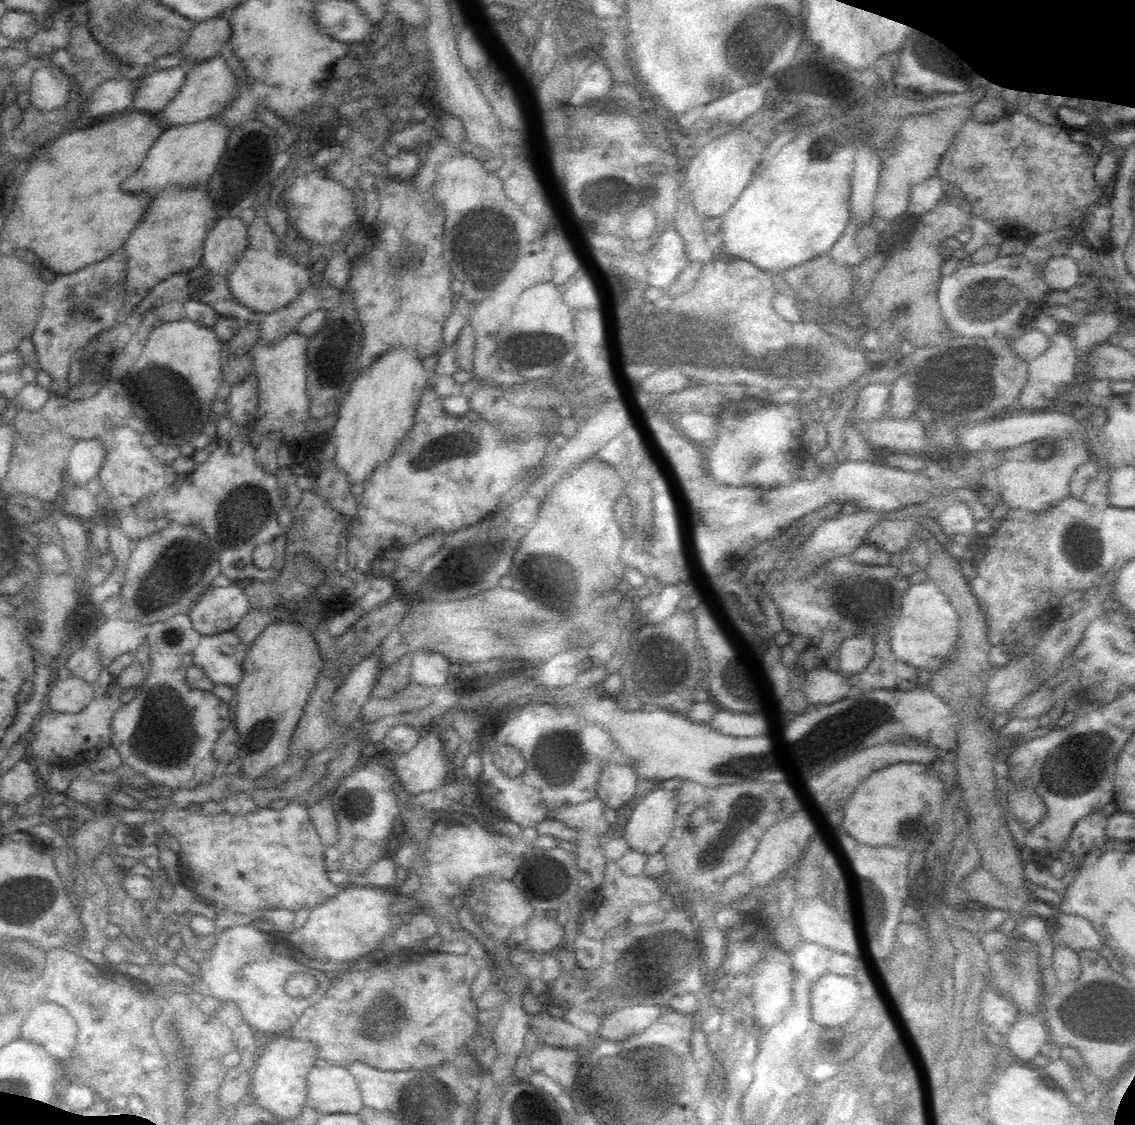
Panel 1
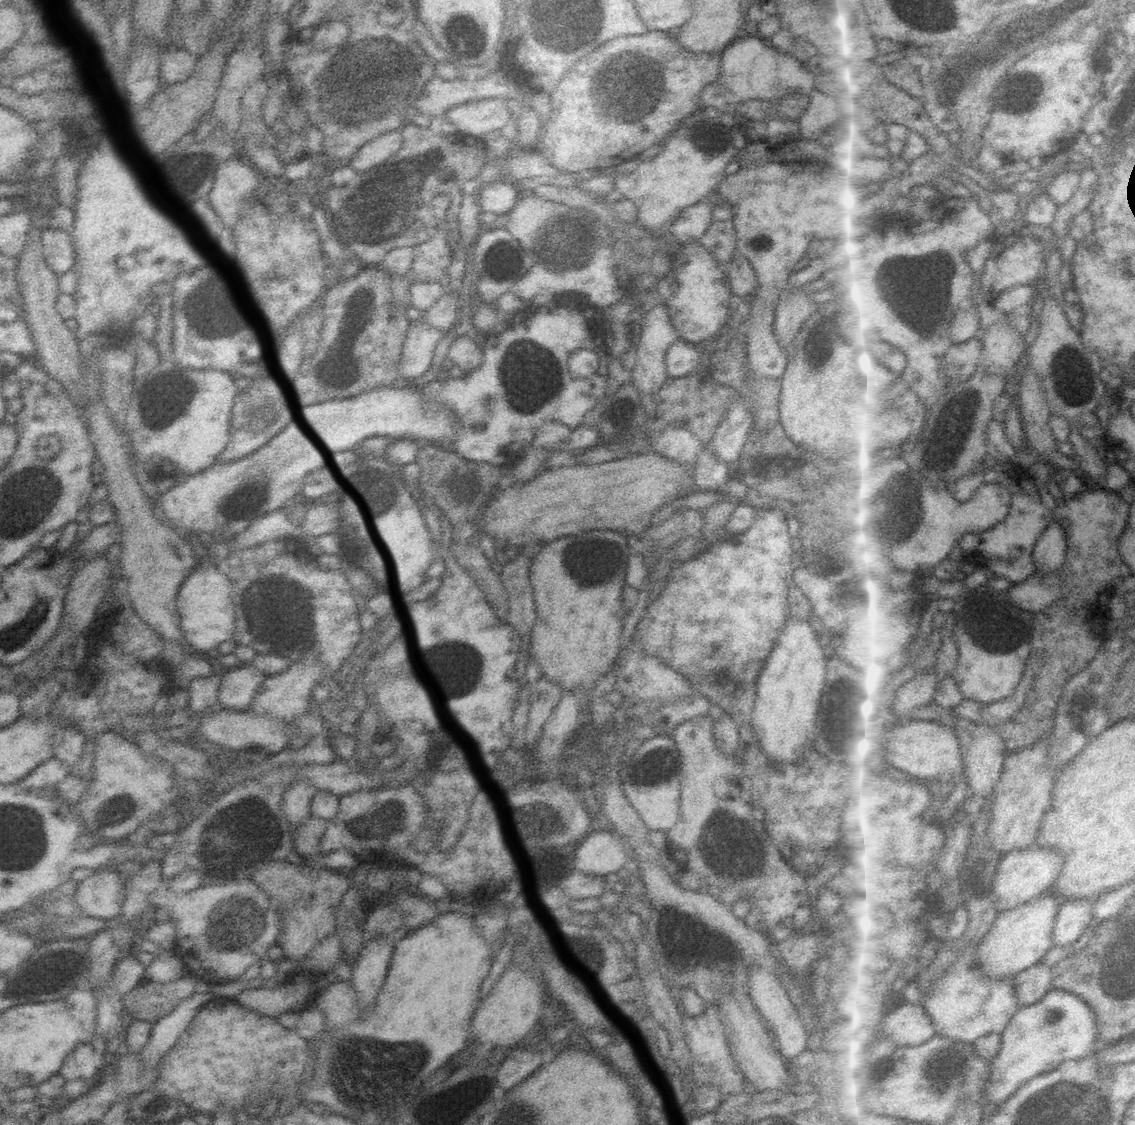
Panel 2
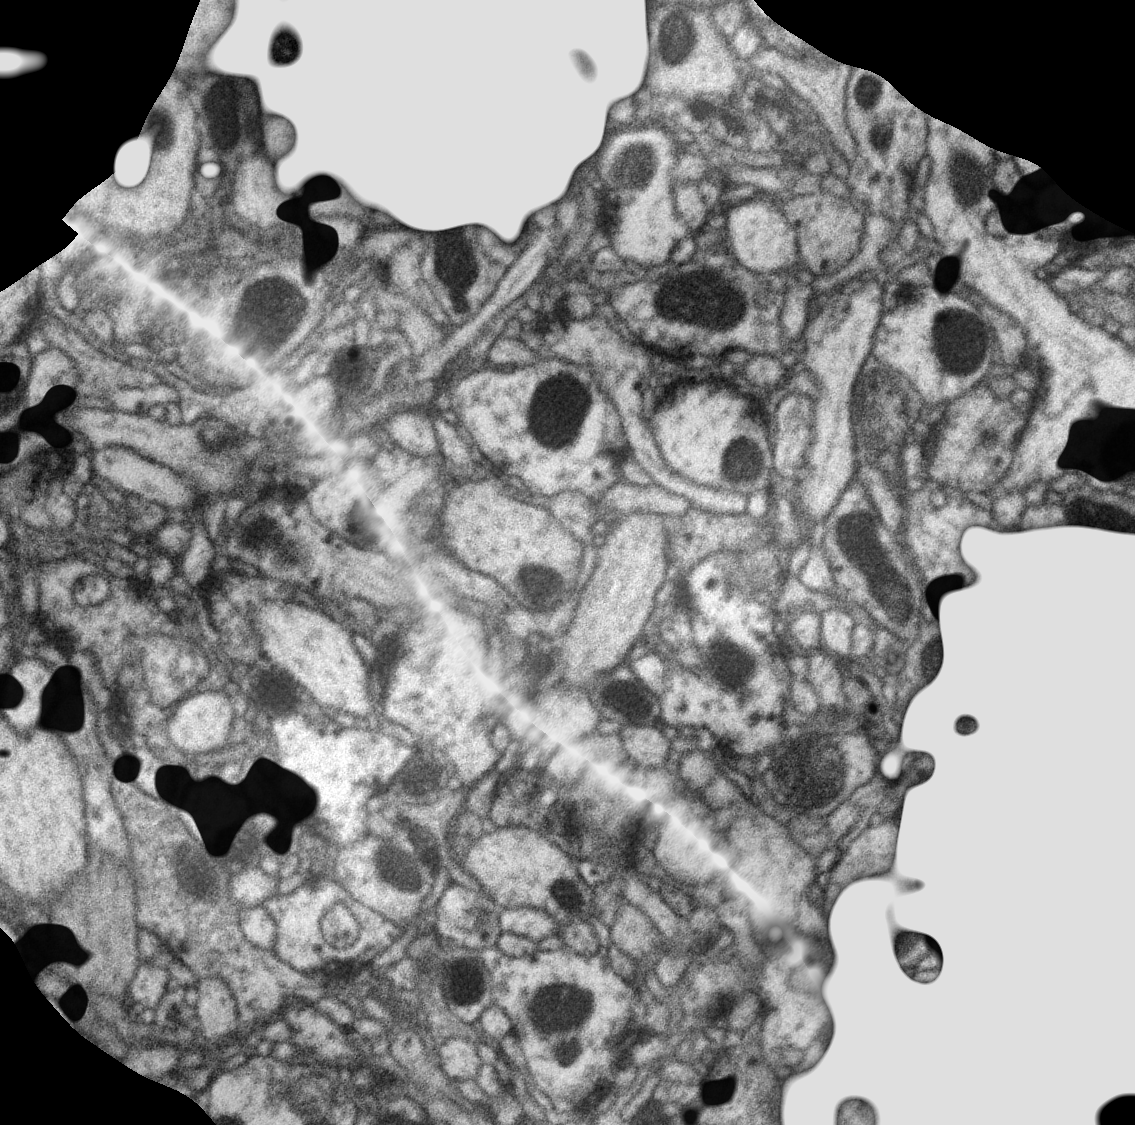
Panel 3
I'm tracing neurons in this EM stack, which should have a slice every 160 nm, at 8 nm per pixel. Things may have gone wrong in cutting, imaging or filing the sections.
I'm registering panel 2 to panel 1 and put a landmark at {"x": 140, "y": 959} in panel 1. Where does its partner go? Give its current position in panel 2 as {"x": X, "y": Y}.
{"x": 884, "y": 66}

